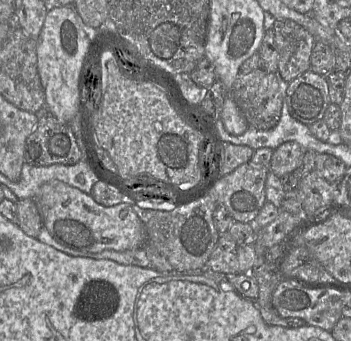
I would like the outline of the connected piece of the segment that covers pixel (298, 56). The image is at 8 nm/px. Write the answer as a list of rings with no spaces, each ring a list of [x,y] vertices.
[[[276,19],[274,40],[278,50],[278,71],[290,82],[310,69],[315,38],[300,24],[290,19]]]

